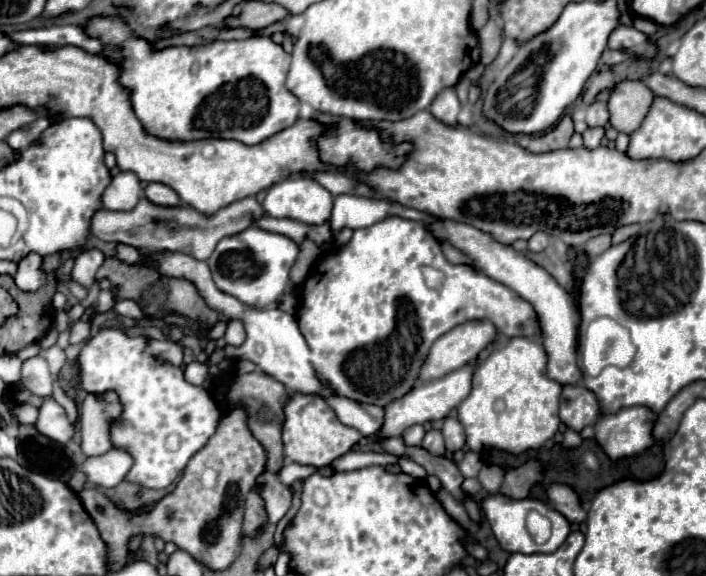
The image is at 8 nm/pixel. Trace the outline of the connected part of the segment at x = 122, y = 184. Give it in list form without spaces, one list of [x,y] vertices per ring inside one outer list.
[[[118,173],[102,195],[104,209],[130,211],[142,197],[140,179],[134,173]]]

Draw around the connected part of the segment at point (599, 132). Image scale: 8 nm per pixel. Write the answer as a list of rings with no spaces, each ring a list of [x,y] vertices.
[[[602,127],[586,129],[586,131],[582,133],[582,137],[584,137],[584,147],[586,147],[586,149],[596,149],[596,147],[600,145],[602,137],[604,137],[604,129],[602,129]]]

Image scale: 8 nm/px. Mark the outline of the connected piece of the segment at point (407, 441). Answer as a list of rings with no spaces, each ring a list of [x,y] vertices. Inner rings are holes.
[[[412,425],[412,427],[408,427],[408,429],[402,433],[402,441],[404,441],[404,445],[408,445],[408,447],[416,447],[416,445],[422,443],[424,433],[426,433],[426,431],[424,431],[422,425]]]

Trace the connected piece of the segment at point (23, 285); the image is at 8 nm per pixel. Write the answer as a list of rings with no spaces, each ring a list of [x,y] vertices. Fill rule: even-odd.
[[[30,253],[28,257],[24,257],[18,263],[18,273],[14,275],[16,287],[22,289],[22,291],[36,291],[38,287],[42,287],[44,281],[46,281],[46,275],[40,269],[40,265],[42,265],[42,257],[40,255]]]

